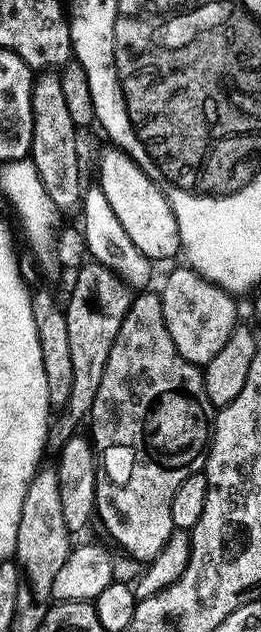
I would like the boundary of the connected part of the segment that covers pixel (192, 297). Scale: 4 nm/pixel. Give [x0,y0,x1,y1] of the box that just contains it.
[159,265,239,365]

